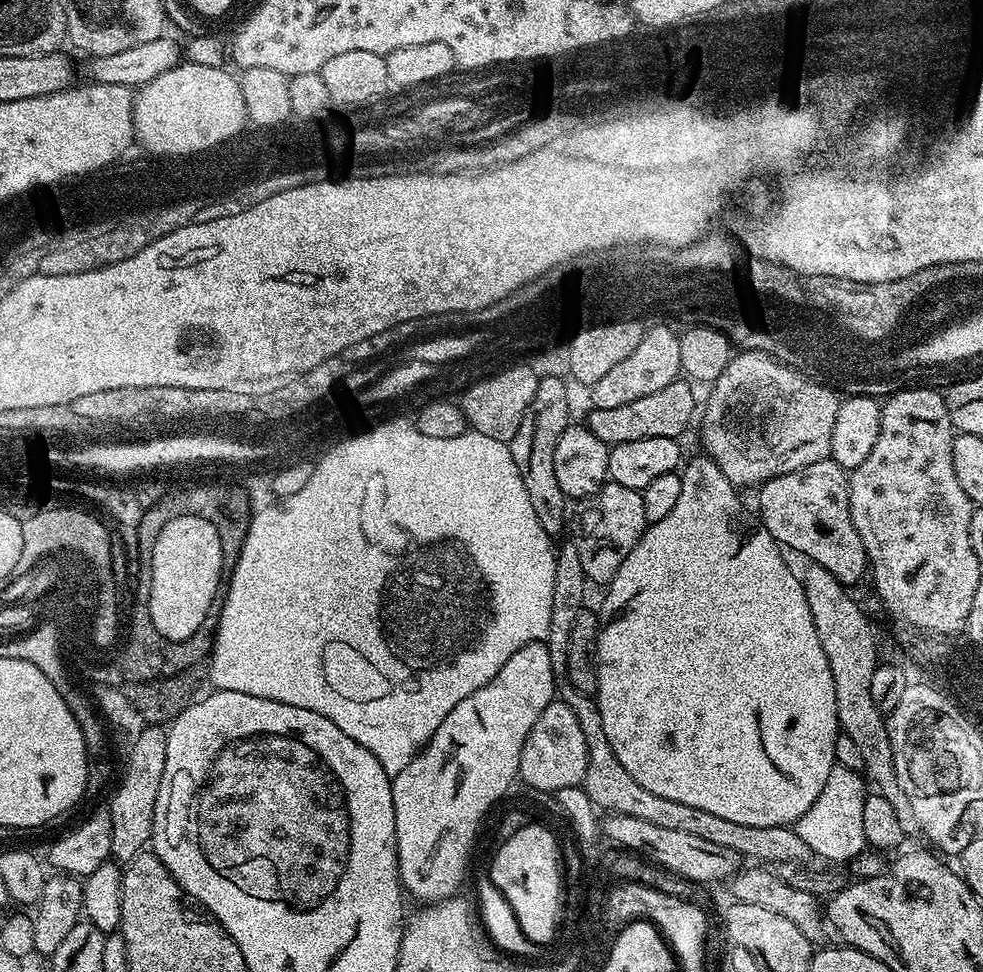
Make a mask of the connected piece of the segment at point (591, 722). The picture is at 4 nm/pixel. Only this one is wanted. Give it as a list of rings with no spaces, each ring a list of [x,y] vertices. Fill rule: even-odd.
[[[568,686],[563,689],[562,699],[566,702],[566,706],[570,706],[570,710],[574,710],[574,718],[578,718],[578,726],[582,726],[582,734],[586,737],[586,746],[588,747],[588,765],[586,766],[586,774],[584,775],[583,790],[590,798],[590,802],[596,805],[597,809],[603,810],[605,813],[611,814],[630,814],[630,818],[642,818],[645,822],[654,822],[654,826],[666,826],[670,830],[686,830],[686,834],[698,834],[698,838],[706,838],[706,842],[710,842],[714,846],[718,846],[725,853],[735,854],[737,857],[749,856],[749,861],[759,862],[764,866],[776,866],[772,864],[800,864],[796,866],[804,866],[807,860],[813,859],[810,846],[806,846],[806,842],[802,842],[802,838],[798,838],[795,827],[792,826],[742,826],[742,822],[729,822],[726,818],[720,817],[718,814],[709,814],[706,810],[698,810],[695,806],[682,806],[682,802],[670,802],[670,798],[658,798],[658,794],[650,794],[650,790],[646,790],[643,786],[638,786],[638,782],[634,782],[634,778],[630,778],[630,774],[622,767],[622,762],[618,762],[618,754],[614,754],[614,750],[610,750],[610,741],[606,739],[606,729],[602,727],[602,714],[600,708],[596,705],[595,699],[591,695],[576,691],[575,688]]]

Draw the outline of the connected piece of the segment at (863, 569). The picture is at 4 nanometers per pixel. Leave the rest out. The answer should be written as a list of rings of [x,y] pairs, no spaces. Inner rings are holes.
[[[831,458],[770,478],[758,488],[758,519],[777,544],[809,556],[811,563],[830,570],[841,584],[853,586],[863,576],[865,579],[870,565],[862,538],[858,538],[858,530],[854,530],[854,518],[850,518],[848,478],[846,469]]]

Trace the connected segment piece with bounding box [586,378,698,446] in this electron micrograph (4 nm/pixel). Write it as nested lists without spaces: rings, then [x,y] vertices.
[[[677,378],[662,390],[654,394],[646,394],[634,402],[626,402],[626,406],[614,406],[611,410],[592,408],[589,411],[586,427],[597,438],[609,446],[622,442],[635,442],[638,438],[680,438],[687,430],[692,415],[697,415],[696,392],[687,379]]]

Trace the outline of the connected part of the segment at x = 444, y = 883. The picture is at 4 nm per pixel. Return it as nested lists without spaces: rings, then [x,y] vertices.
[[[544,642],[527,644],[510,654],[498,674],[494,674],[486,686],[474,690],[474,694],[462,698],[462,702],[458,702],[458,706],[454,706],[454,710],[442,718],[442,726],[434,730],[416,757],[398,775],[392,777],[400,882],[403,891],[411,899],[413,896],[420,900],[416,902],[445,900],[461,891],[460,883],[468,868],[468,855],[476,844],[476,831],[479,830],[484,815],[503,798],[512,779],[517,779],[522,746],[534,722],[538,722],[538,714],[542,714],[542,710],[546,710],[546,706],[557,695],[557,669],[552,662],[552,652],[546,645]]]

